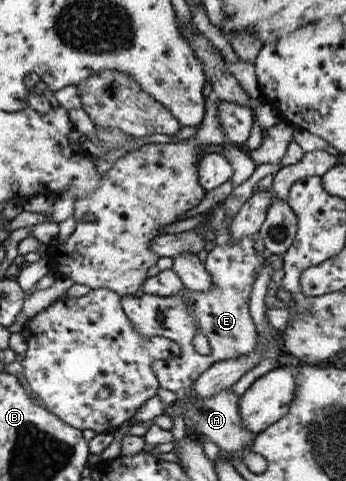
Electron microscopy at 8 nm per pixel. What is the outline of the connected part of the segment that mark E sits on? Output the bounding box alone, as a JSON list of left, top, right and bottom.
[121,204,265,394]

